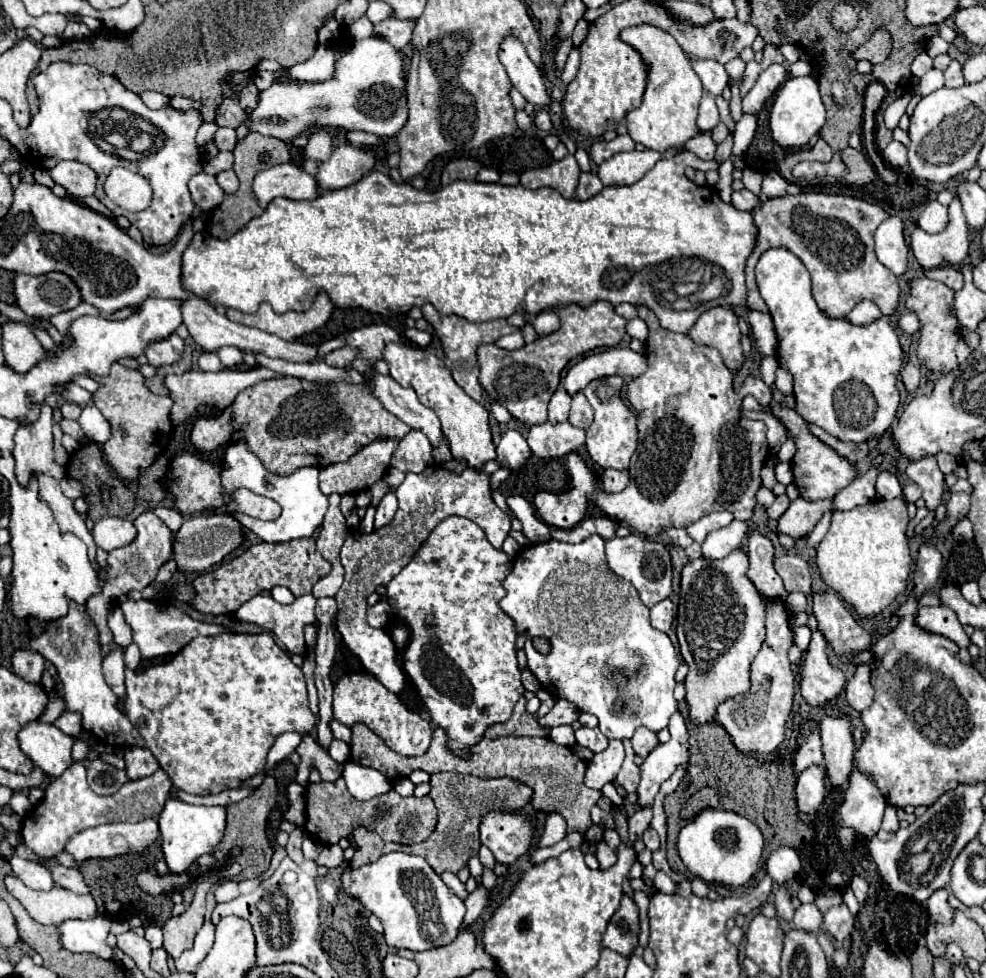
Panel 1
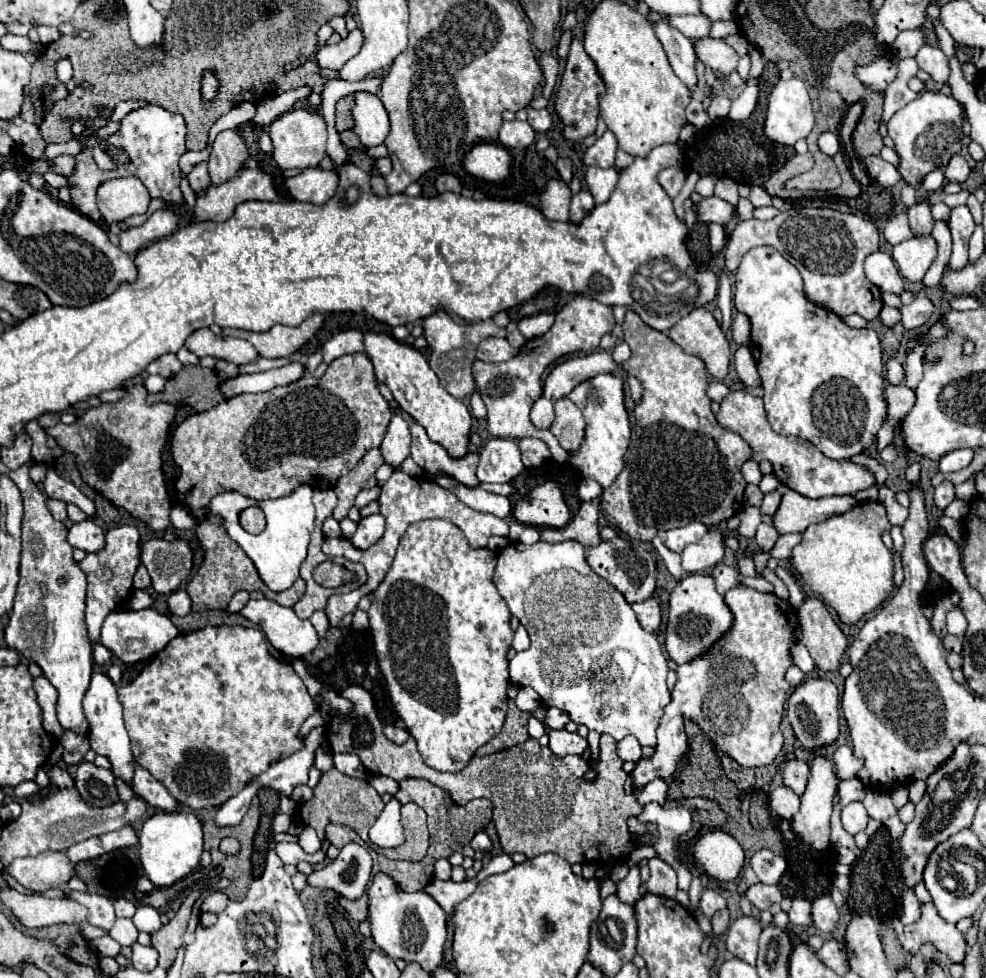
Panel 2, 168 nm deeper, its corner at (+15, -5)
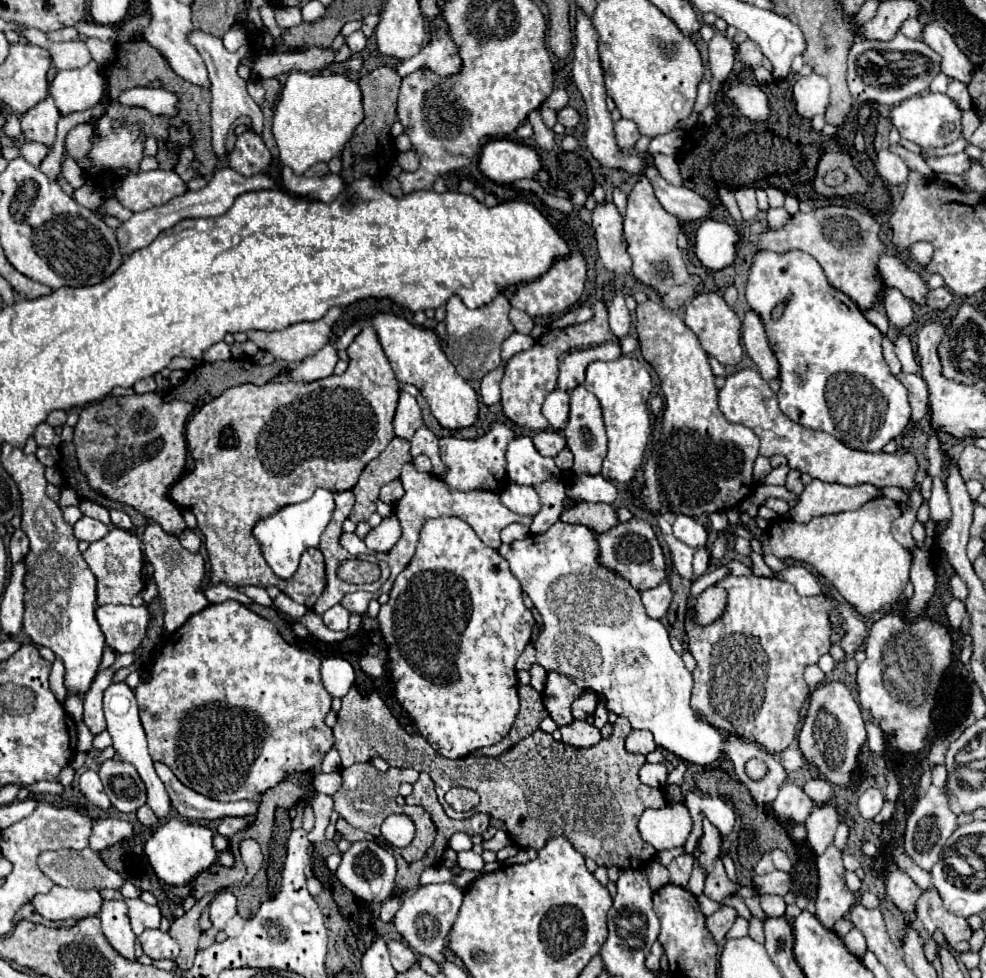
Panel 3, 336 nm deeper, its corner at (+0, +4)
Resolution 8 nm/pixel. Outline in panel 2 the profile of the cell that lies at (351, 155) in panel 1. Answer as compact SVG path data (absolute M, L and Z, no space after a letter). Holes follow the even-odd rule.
M319 167L305 169L301 175L285 179L283 189L295 201L323 205L325 201L329 201L329 197L333 197L333 193L337 189L337 173L323 171Z

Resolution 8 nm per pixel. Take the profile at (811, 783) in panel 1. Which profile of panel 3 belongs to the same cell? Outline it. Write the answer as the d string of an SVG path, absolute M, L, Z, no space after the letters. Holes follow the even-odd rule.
M784 782L780 786L780 794L774 800L772 808L780 818L790 818L794 822L804 822L810 816L812 810L812 800L804 794L804 790L792 782Z

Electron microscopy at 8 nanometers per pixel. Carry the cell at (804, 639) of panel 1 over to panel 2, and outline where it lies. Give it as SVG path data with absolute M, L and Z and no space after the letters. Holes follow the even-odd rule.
M795 643L791 649L791 655L795 659L795 665L803 671L803 673L811 673L815 669L815 663L807 651L807 647L803 643Z

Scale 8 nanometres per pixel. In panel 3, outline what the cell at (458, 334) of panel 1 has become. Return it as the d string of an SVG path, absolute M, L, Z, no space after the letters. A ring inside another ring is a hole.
M498 294L490 304L470 310L464 306L464 302L458 296L452 296L446 302L446 330L448 330L448 342L444 348L444 354L454 364L456 372L466 380L482 380L488 372L498 368L502 364L500 360L500 344L502 340L514 332L514 324L510 322L508 330L508 310L510 302L504 294Z

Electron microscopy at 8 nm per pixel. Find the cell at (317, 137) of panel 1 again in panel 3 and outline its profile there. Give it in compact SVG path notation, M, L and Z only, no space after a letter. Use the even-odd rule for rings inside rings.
M292 72L276 104L272 126L282 164L290 166L296 174L304 174L312 164L330 162L330 158L340 156L354 128L364 118L360 100L358 78L348 78L344 74L310 76L306 72Z

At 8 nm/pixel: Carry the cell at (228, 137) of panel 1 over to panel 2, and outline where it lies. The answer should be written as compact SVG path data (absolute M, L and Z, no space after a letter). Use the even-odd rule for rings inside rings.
M243 101L241 105L237 105L231 113L227 113L225 117L221 117L221 119L213 125L211 135L209 135L209 145L215 141L215 135L217 135L217 133L221 133L221 131L225 131L225 129L235 129L235 127L239 127L241 123L251 121L253 117L255 117L255 105L249 103L249 101Z

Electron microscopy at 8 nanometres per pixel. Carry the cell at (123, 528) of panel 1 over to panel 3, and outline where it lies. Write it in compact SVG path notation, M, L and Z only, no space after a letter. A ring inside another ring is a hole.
M82 516L76 524L74 524L74 534L78 540L86 540L86 542L96 542L100 538L104 538L108 534L110 526L100 522L100 520L94 520L94 518L88 518L88 516Z

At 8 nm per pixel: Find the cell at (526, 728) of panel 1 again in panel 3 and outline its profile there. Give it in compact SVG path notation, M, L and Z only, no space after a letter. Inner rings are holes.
M518 686L518 696L520 696L520 712L516 716L516 722L512 726L512 730L508 732L506 738L502 738L498 744L490 746L490 748L480 748L474 752L474 756L498 756L502 752L506 752L508 748L512 748L516 742L520 742L522 738L530 736L532 732L538 730L540 722L548 716L548 710L544 708L544 700L542 694L538 694L532 686Z

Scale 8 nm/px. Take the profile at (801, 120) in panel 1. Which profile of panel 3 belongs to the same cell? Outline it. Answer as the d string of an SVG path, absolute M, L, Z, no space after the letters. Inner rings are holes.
M820 74L800 76L794 84L794 104L800 118L814 118L816 114L824 114L830 100L828 80Z

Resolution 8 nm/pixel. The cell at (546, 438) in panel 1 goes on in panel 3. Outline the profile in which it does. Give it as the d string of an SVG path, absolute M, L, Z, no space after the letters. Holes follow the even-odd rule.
M538 432L532 438L532 442L542 456L550 456L550 458L554 458L566 446L564 436L558 432Z

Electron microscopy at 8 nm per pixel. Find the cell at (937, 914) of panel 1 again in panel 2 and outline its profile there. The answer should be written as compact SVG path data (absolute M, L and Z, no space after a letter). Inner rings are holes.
M903 889L901 893L901 913L899 913L899 923L909 925L921 917L921 903L913 895L911 889Z

